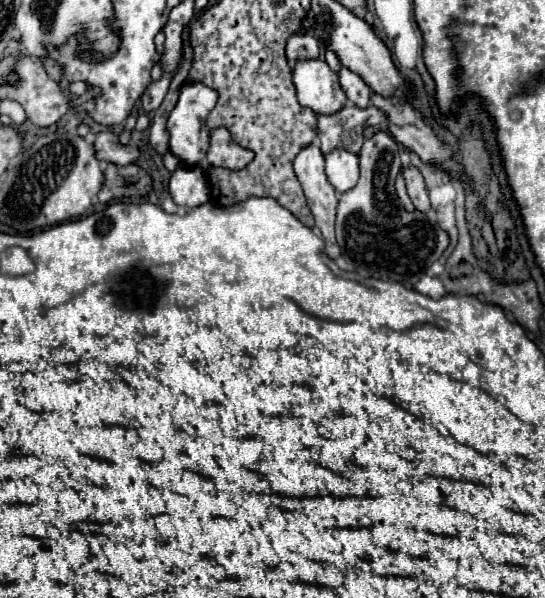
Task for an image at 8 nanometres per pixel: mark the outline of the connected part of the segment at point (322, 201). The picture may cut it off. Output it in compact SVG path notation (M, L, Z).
M310 144L298 152L294 160L294 172L304 188L308 208L314 214L316 226L320 228L322 238L326 242L326 254L334 260L340 254L334 234L338 196L324 174L324 154L316 144Z

